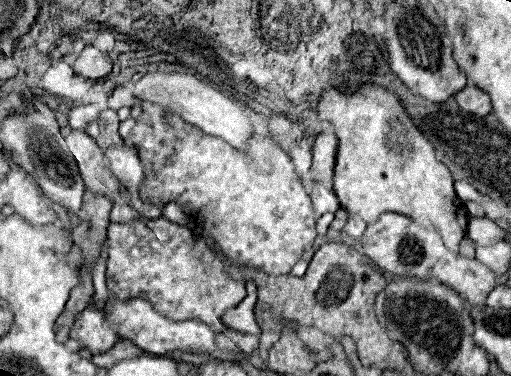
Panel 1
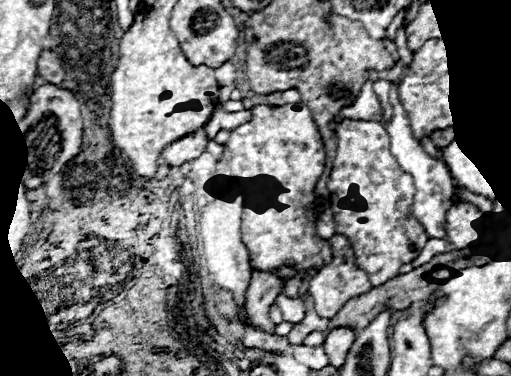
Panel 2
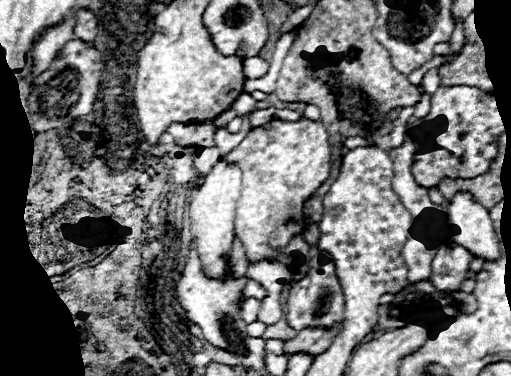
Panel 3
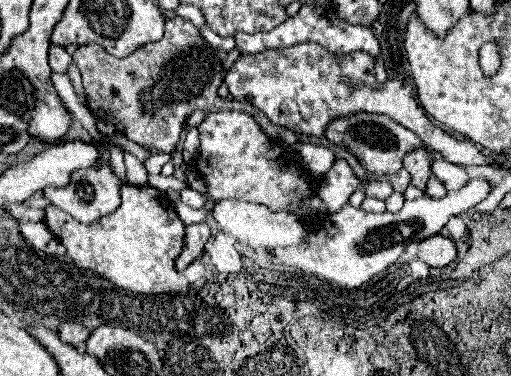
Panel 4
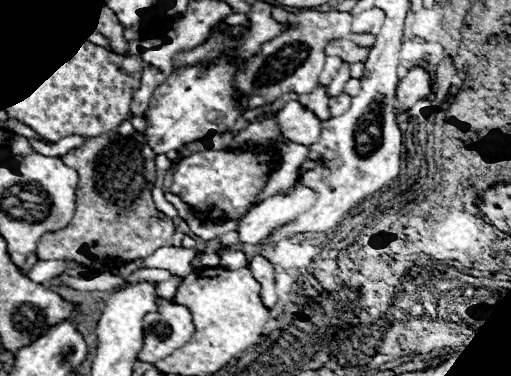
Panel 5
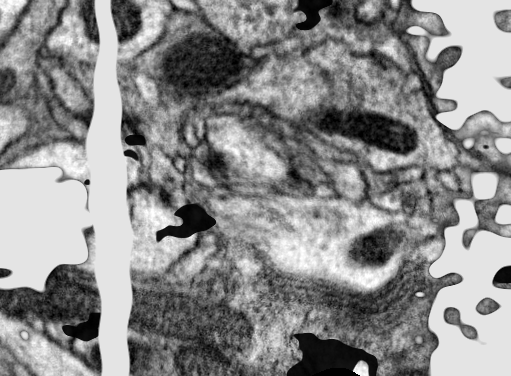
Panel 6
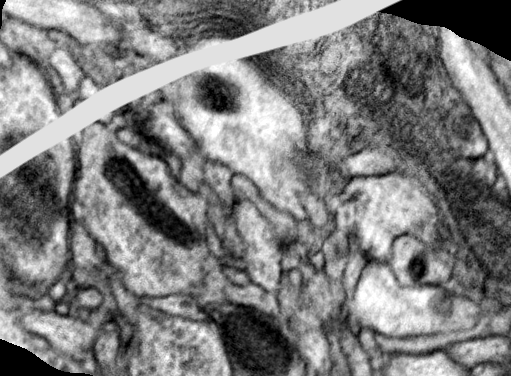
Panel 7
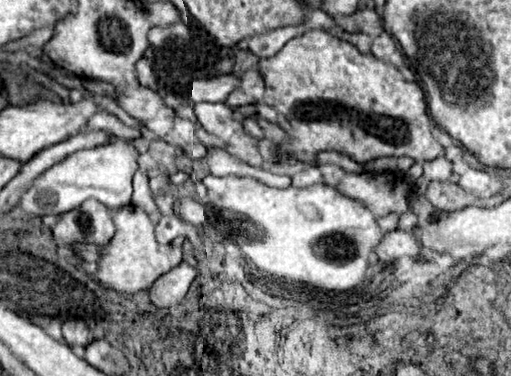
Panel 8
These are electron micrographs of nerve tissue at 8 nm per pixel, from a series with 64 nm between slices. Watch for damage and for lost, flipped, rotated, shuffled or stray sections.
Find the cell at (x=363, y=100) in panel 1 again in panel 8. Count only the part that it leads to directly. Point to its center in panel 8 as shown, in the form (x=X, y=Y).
(x=133, y=261)

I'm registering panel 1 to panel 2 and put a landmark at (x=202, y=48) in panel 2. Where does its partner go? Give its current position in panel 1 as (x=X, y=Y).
(x=391, y=230)

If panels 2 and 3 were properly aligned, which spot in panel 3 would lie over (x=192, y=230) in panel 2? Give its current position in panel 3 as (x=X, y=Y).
(x=184, y=215)

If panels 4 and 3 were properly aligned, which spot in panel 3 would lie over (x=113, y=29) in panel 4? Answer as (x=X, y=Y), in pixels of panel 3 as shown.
(x=394, y=26)

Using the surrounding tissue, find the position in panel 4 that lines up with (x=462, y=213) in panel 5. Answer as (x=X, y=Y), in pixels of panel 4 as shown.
(x=360, y=368)

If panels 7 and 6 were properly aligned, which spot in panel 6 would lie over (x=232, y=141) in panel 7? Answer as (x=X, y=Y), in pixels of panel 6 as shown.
(x=332, y=220)

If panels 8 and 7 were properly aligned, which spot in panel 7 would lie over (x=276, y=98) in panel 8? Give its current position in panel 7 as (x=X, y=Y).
(x=204, y=259)

